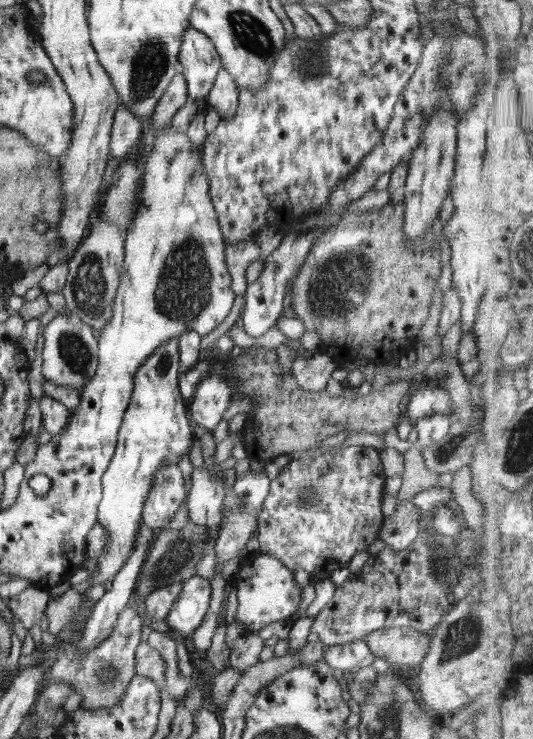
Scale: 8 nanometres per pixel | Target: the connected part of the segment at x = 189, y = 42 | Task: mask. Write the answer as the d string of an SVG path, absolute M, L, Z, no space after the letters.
M188 27L182 37L179 61L189 99L206 99L221 69L220 55L214 43L204 33Z

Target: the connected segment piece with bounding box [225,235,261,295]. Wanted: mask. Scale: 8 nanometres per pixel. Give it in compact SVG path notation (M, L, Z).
M256 236L241 241L236 245L232 244L225 248L226 266L232 275L232 289L234 293L244 294L247 290L246 268L250 262L261 260L260 248L258 248Z

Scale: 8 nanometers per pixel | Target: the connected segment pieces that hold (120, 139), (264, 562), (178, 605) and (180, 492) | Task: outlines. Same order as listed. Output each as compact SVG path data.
M121 103L119 104L111 127L109 145L112 158L118 162L118 165L126 159L126 154L133 150L133 146L141 140L145 126L130 113L130 110L127 110Z
M256 554L243 557L243 569L233 580L238 591L236 622L239 622L249 634L258 632L272 622L291 620L300 605L301 591L294 581L294 572L274 556Z
M197 575L183 582L182 591L166 617L168 626L179 636L191 637L201 625L211 601L211 584Z
M162 459L142 507L142 523L153 529L167 528L184 498L184 474L176 463Z

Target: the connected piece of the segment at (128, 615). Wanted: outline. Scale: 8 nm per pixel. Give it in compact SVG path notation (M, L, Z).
M130 606L119 613L112 633L98 644L91 652L79 654L76 642L69 644L59 652L59 658L48 672L48 682L66 682L72 686L72 691L82 696L82 709L92 713L97 709L112 711L118 706L120 698L128 690L130 680L136 676L136 652L138 646L145 640L143 620L137 616Z

